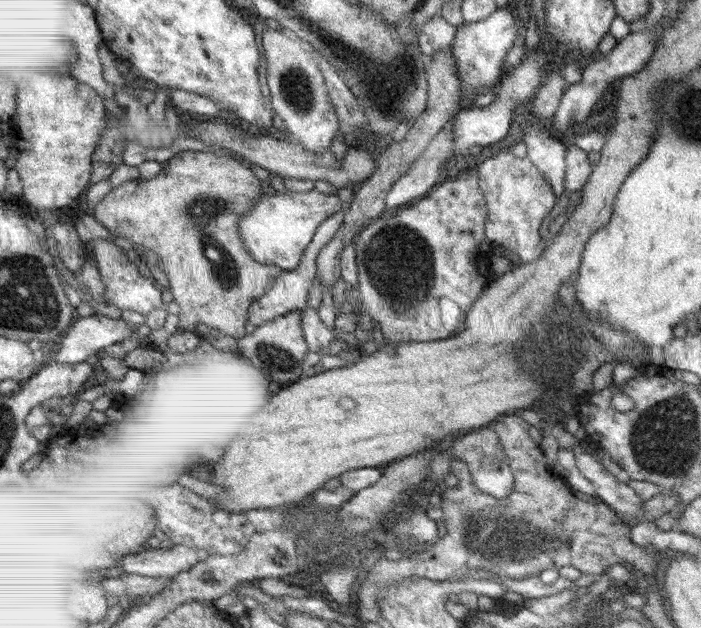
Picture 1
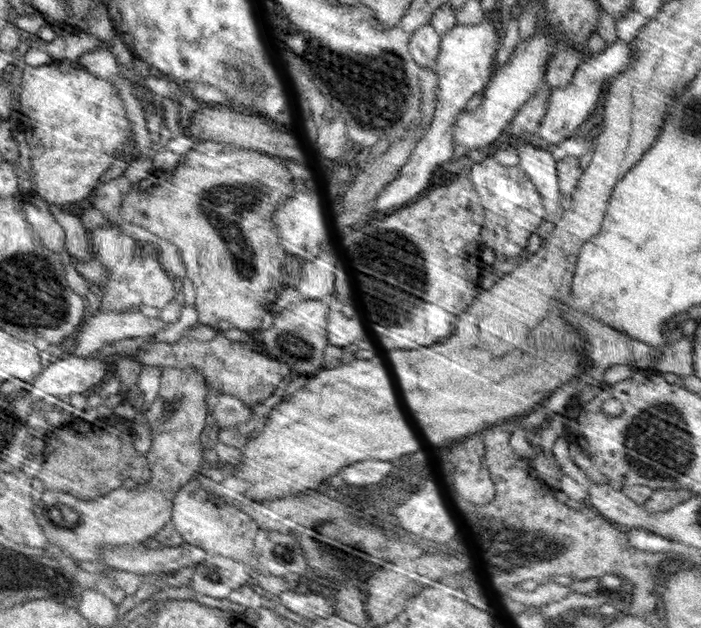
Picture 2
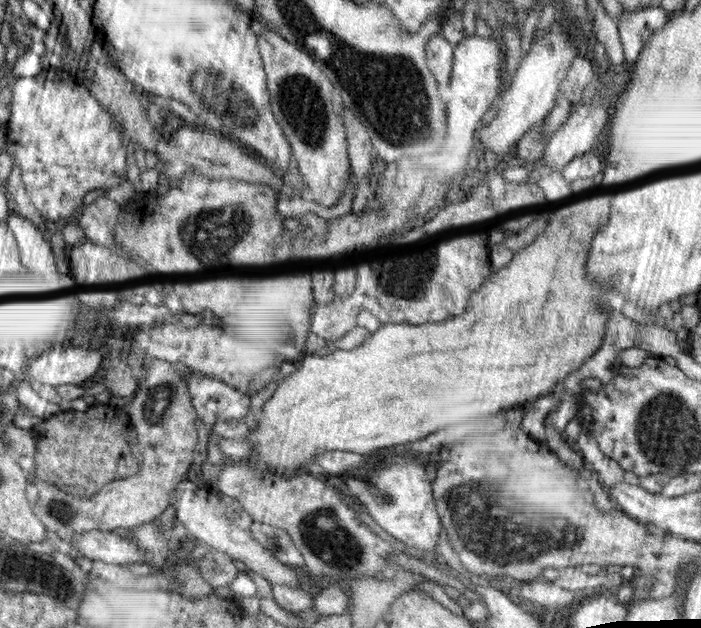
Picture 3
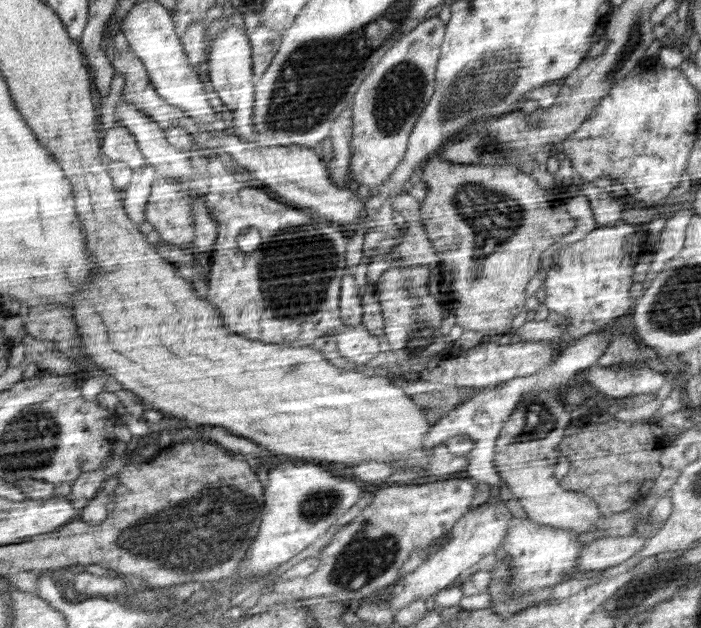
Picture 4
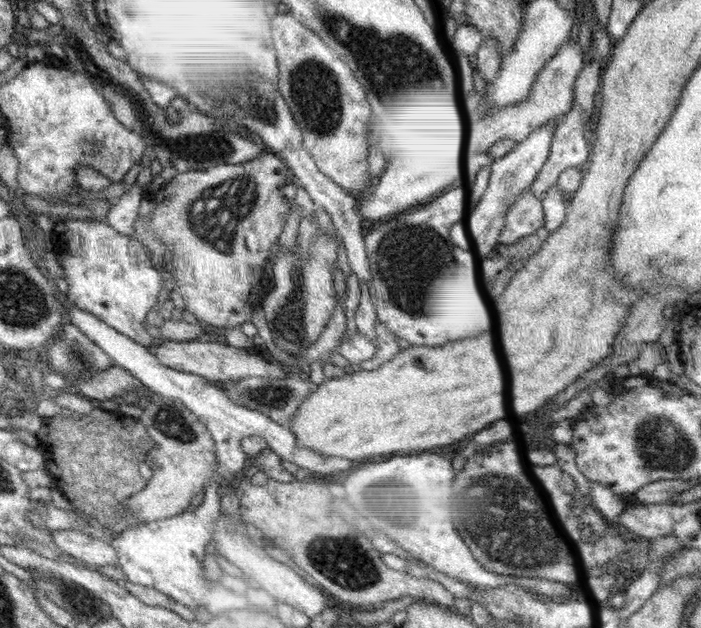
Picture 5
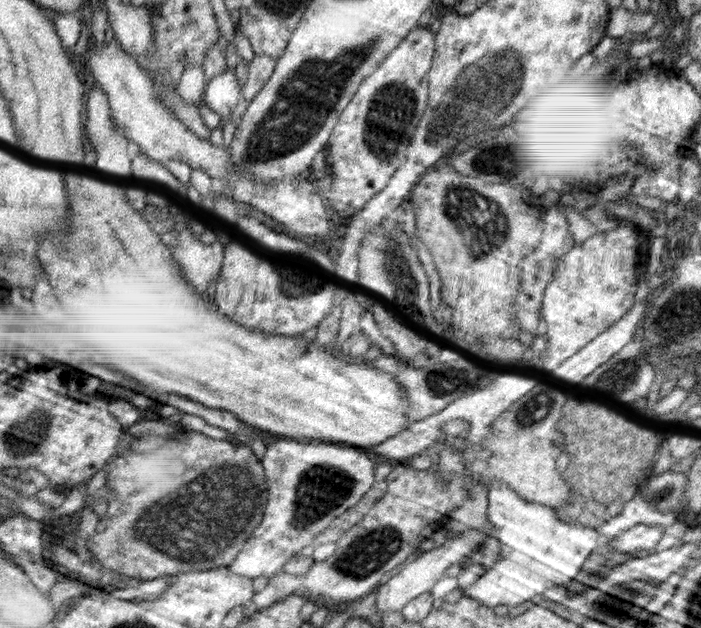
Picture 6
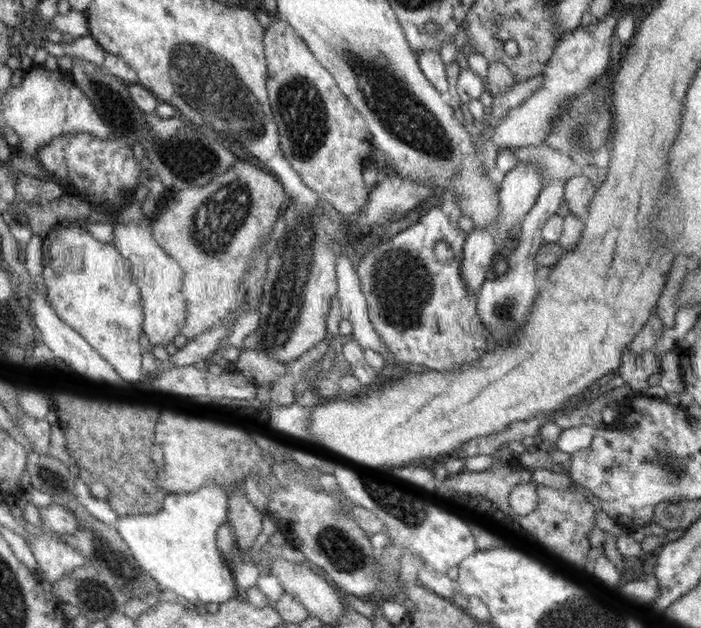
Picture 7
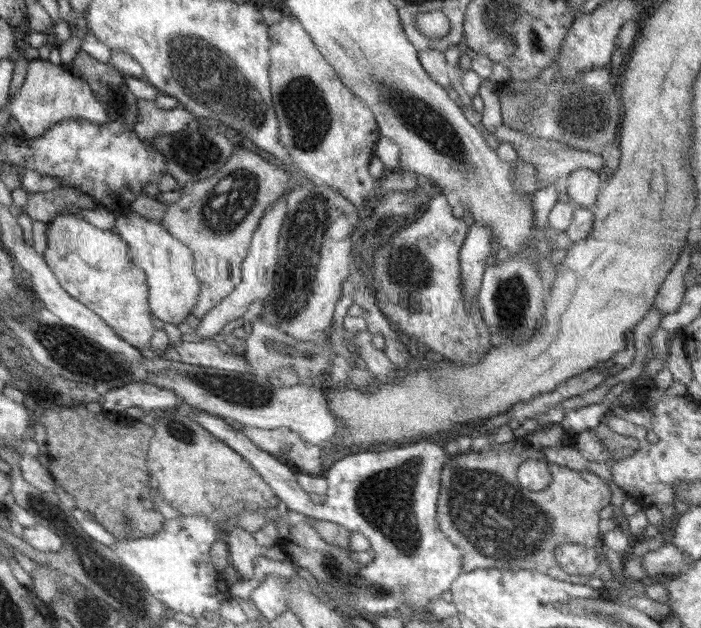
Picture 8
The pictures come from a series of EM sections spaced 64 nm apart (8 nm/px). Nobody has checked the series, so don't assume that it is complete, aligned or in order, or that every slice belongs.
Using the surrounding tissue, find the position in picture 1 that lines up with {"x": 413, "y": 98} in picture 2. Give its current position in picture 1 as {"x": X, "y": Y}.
{"x": 426, "y": 93}

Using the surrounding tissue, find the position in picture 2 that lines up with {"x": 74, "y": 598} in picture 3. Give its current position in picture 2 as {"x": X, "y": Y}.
{"x": 80, "y": 603}

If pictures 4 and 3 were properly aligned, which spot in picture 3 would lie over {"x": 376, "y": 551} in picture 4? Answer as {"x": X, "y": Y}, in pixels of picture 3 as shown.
{"x": 322, "y": 539}

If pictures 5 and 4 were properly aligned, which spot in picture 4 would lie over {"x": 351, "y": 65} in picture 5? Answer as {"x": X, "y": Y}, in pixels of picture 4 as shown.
{"x": 364, "y": 69}

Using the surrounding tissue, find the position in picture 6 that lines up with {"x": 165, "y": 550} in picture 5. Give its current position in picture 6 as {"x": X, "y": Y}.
{"x": 542, "y": 542}

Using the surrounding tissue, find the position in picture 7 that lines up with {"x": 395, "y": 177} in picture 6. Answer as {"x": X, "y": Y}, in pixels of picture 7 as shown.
{"x": 296, "y": 174}

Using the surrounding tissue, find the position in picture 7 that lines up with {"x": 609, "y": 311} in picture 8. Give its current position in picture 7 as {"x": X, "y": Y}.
{"x": 603, "y": 326}

